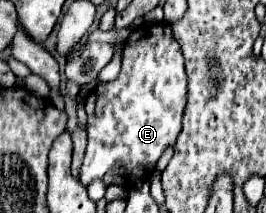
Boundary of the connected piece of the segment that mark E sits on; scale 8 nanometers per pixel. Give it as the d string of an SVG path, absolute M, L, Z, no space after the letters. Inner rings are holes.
M142 23L126 41L124 41L124 57L120 75L110 81L98 85L86 97L86 115L88 115L88 149L84 155L84 163L80 167L80 181L90 185L94 179L104 181L104 185L118 183L124 189L132 189L136 181L150 179L154 167L168 145L174 145L180 125L182 113L186 107L186 71L184 57L180 45L172 37L172 27L168 23Z

